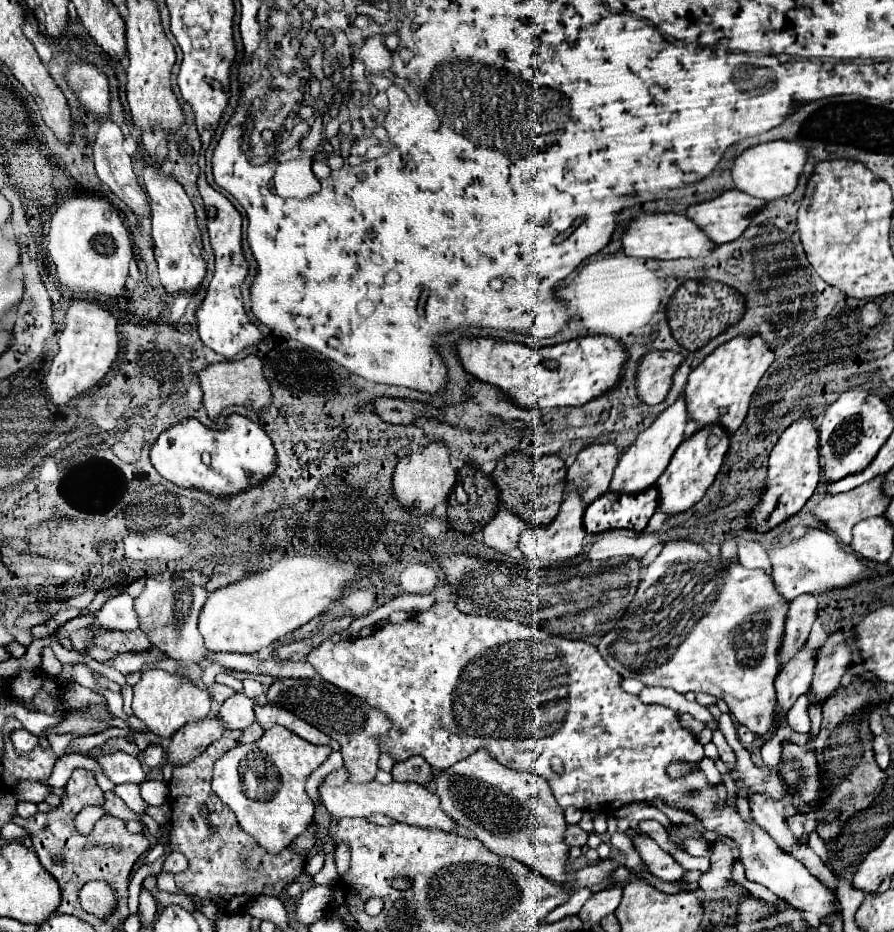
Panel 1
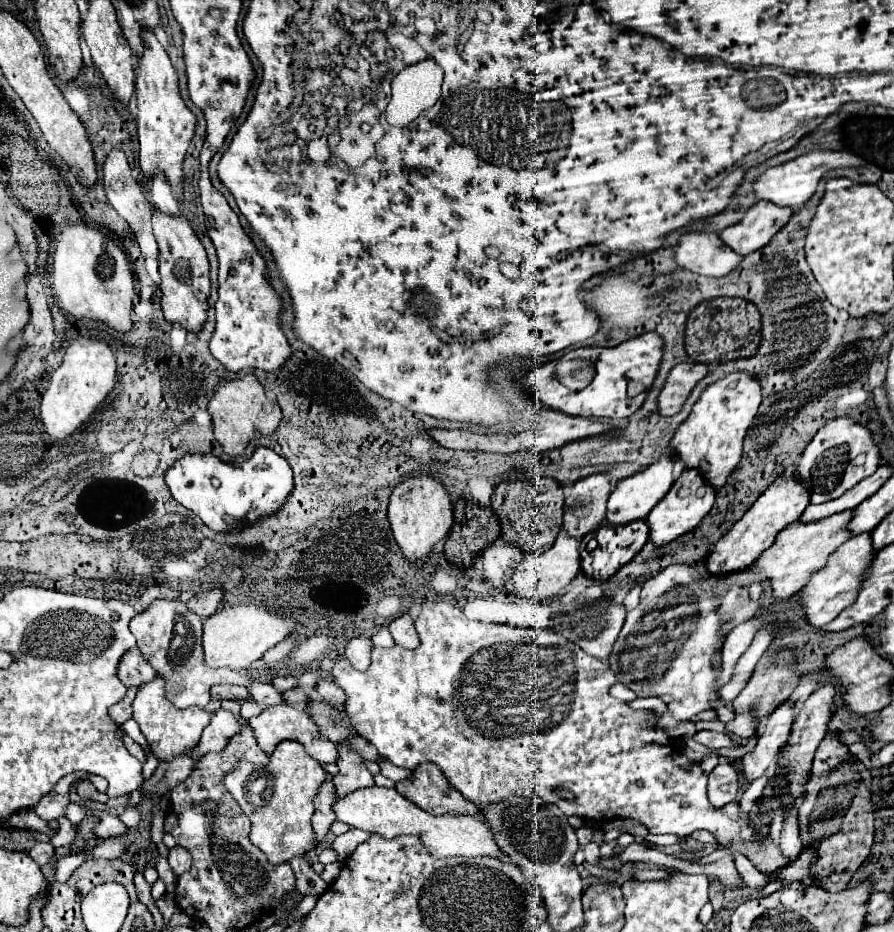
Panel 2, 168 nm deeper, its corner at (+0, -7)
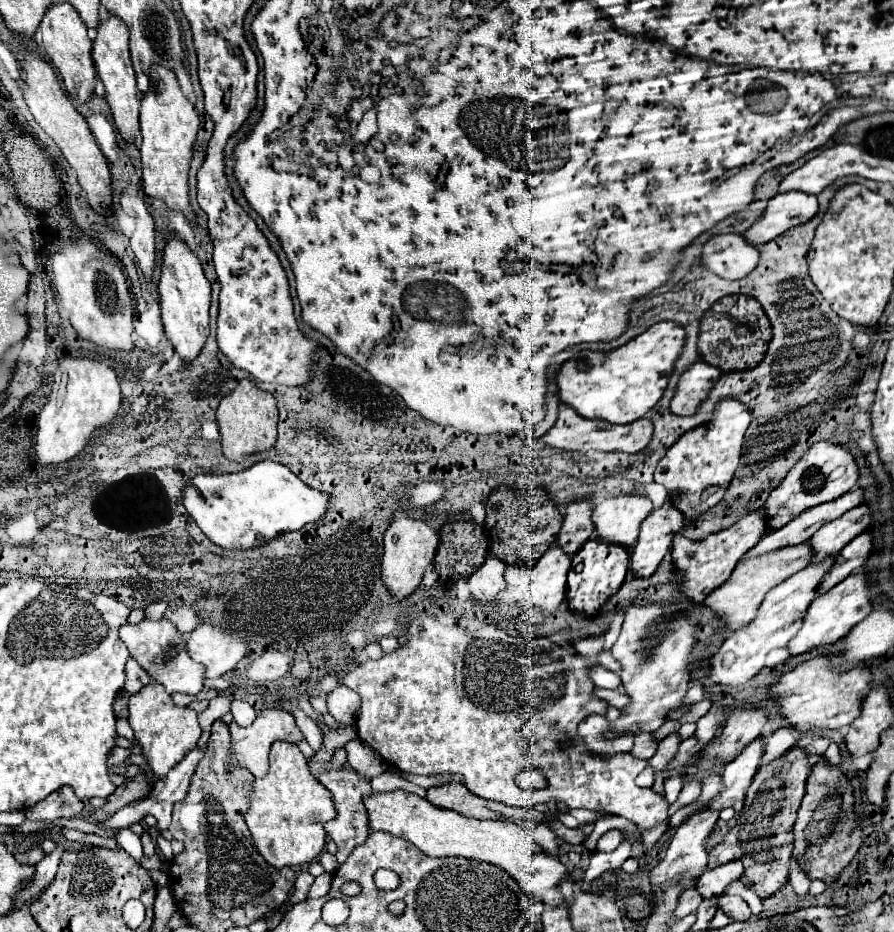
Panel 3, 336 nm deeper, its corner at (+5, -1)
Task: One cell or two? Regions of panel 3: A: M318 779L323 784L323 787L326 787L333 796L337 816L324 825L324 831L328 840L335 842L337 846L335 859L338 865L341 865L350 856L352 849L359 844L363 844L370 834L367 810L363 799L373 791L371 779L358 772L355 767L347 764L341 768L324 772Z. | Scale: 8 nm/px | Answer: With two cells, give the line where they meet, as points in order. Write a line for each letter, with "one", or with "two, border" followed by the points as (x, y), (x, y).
A: one

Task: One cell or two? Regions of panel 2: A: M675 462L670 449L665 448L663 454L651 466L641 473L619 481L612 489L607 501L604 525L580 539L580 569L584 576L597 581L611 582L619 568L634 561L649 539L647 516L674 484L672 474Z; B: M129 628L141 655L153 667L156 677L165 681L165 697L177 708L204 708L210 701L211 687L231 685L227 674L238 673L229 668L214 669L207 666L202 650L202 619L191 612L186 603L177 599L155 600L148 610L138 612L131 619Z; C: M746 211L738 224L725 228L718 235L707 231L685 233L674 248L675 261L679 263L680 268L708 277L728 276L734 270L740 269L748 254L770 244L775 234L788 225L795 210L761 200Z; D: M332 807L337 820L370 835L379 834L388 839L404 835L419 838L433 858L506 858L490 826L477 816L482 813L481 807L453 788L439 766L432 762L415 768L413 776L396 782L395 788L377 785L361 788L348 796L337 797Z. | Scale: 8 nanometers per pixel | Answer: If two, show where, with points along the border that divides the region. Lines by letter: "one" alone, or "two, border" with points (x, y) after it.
A: two, border (645, 519), (636, 519), (622, 525), (611, 525), (605, 522)
B: one
C: two, border (718, 234), (734, 251), (744, 257)
D: two, border (394, 788), (430, 813), (476, 816)

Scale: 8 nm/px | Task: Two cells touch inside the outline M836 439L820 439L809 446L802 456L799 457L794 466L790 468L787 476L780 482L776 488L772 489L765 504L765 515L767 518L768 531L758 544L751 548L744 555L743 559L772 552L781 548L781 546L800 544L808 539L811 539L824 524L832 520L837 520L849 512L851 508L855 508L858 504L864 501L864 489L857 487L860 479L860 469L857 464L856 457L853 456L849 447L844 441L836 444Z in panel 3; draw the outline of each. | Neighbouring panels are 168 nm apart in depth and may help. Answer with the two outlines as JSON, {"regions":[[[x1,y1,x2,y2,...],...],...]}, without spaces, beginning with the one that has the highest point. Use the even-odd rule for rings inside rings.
{"regions":[[[830,438,820,439,811,444,790,468,784,480,772,489,765,504,769,529,780,528,805,510,835,500,857,487,860,469,856,457,844,441,840,441,840,444,835,441,836,439]],[[855,487,835,500,818,504,795,516,776,529,768,529,762,540,744,555,743,559,772,552,781,546,800,544,811,539,824,524,837,520,864,501,864,489]]]}

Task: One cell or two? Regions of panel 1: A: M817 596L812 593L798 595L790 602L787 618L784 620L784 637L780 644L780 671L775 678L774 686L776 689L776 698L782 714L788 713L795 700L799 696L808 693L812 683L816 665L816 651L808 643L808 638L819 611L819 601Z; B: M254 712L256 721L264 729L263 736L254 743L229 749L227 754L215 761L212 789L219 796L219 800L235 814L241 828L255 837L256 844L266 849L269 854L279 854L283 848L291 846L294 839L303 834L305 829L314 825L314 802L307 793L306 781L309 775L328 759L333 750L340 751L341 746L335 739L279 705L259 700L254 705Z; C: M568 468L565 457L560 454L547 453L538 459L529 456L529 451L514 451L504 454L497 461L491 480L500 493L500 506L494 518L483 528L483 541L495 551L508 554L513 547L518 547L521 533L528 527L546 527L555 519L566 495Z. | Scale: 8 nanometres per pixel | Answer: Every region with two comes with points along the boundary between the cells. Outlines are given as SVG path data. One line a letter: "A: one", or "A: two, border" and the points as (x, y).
A: two, border (807, 642), (793, 654), (781, 667)
B: two, border (264, 730), (274, 724), (280, 724), (314, 744), (326, 744), (333, 749)
C: two, border (501, 504), (518, 514), (528, 526)

